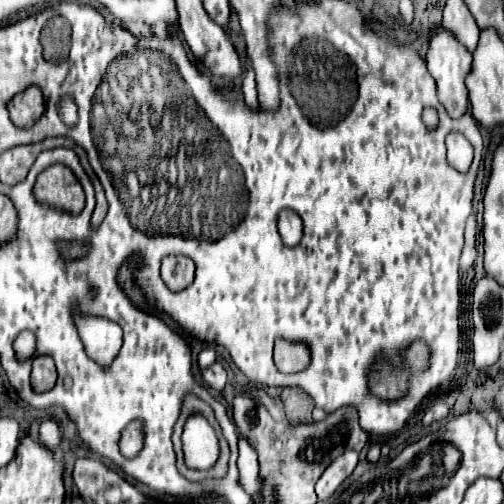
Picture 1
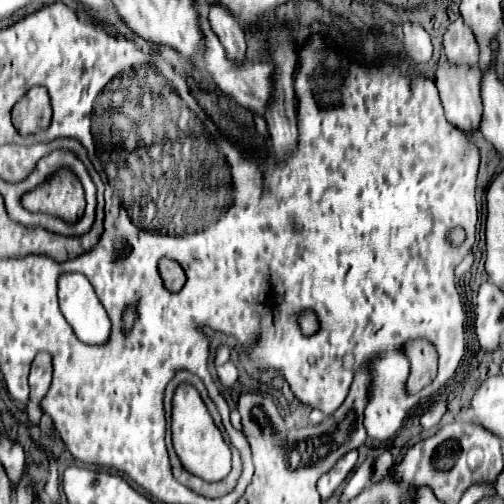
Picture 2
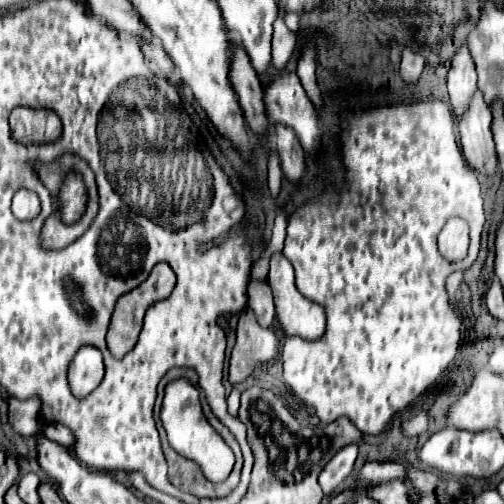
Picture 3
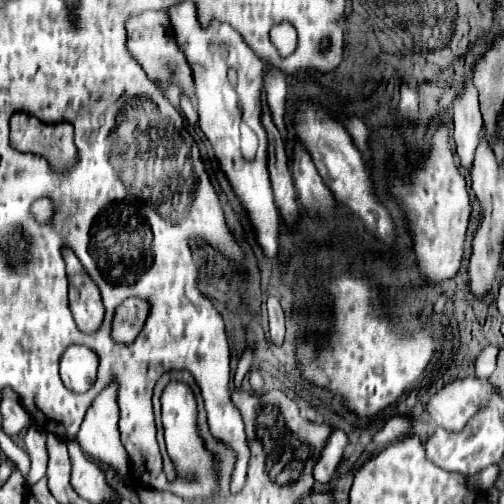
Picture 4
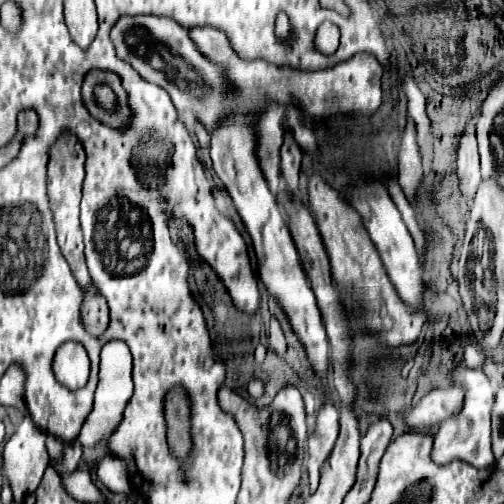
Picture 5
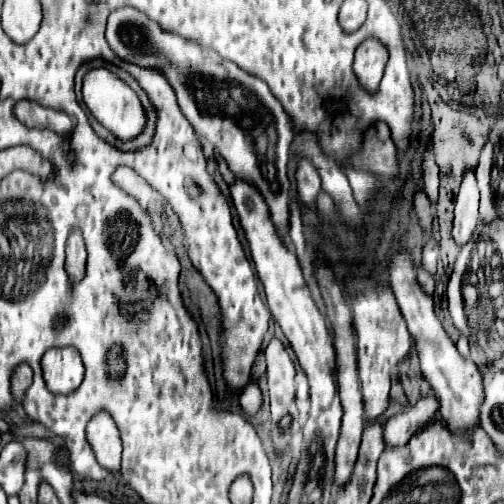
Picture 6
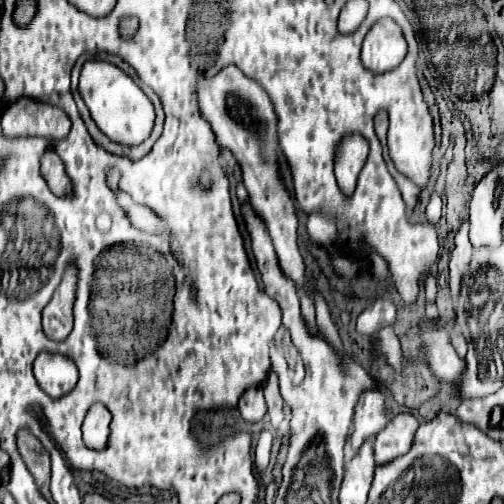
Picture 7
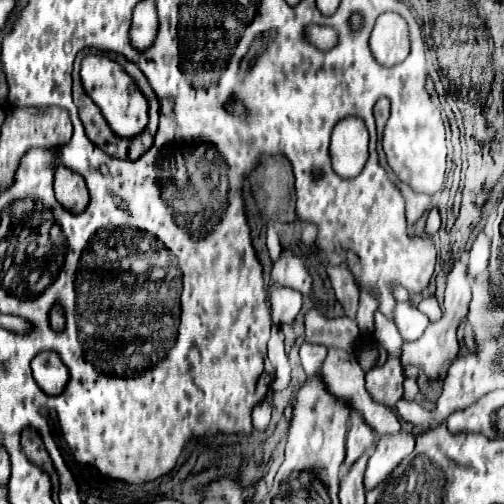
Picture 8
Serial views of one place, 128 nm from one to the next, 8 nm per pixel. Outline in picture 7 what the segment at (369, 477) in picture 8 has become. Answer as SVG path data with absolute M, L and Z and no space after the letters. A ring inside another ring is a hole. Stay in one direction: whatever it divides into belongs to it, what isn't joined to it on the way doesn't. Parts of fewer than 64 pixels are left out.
M402 412L390 418L386 428L376 436L376 444L374 444L376 462L384 464L406 454L412 446L416 428L418 428L418 420L412 412Z

